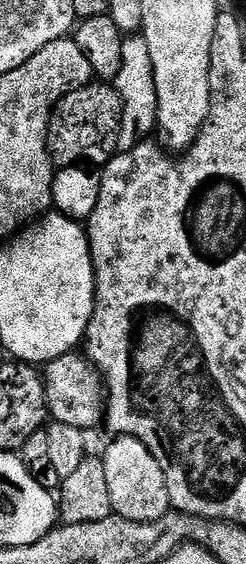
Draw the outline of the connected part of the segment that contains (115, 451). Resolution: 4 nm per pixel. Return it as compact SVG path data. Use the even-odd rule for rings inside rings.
M119 436L110 439L109 449L103 453L103 470L107 470L107 487L111 493L111 506L116 515L131 518L131 522L155 522L155 518L163 518L163 514L171 511L167 494L167 478L163 476L163 466L155 460L155 454L143 442L130 436Z

